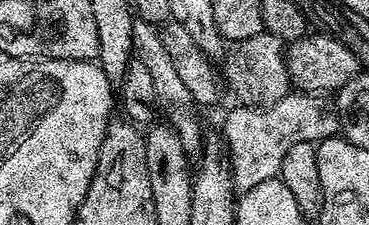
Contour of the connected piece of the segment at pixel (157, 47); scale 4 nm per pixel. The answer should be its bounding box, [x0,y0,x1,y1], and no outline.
[133,18,205,153]

